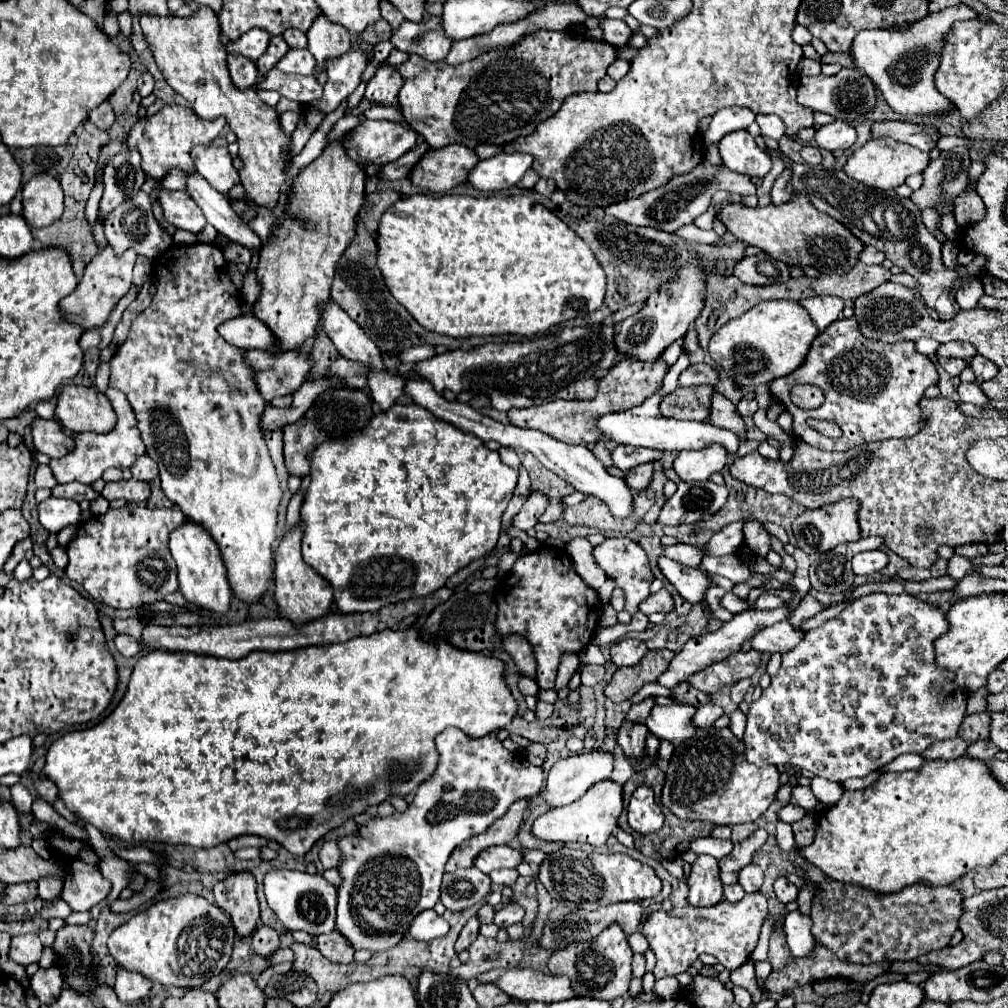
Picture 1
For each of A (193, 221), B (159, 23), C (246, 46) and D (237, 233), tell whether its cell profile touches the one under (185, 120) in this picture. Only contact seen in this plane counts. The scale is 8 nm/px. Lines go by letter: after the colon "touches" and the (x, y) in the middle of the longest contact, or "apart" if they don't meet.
A: touches (151, 178)
B: touches (208, 119)
C: apart
D: touches (175, 168)

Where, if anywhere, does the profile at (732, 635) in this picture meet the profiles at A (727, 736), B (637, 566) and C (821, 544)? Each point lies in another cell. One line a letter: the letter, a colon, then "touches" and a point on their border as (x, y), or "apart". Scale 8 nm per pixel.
A: apart
B: apart
C: apart

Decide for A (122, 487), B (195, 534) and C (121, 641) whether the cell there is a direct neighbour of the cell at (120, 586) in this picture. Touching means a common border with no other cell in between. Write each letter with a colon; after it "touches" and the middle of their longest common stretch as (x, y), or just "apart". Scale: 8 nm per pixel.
A: touches (136, 503)
B: touches (171, 553)
C: apart

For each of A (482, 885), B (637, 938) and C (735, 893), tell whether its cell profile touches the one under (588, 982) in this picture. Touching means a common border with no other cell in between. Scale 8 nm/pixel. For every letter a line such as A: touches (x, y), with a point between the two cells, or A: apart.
A: apart
B: touches (629, 944)
C: apart

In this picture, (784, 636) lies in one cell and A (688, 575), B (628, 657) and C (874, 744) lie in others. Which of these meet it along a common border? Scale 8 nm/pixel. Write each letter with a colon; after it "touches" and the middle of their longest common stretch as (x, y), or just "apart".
A: apart
B: apart
C: touches (796, 645)

